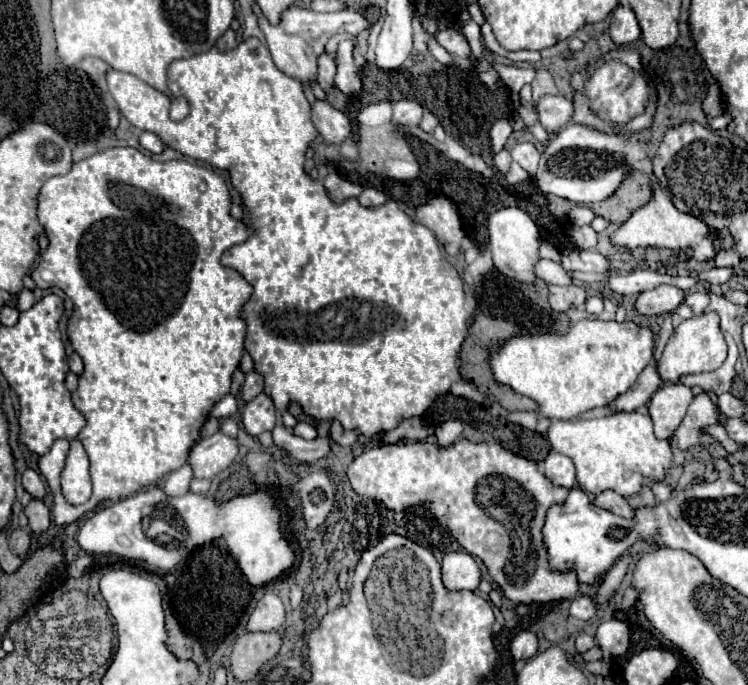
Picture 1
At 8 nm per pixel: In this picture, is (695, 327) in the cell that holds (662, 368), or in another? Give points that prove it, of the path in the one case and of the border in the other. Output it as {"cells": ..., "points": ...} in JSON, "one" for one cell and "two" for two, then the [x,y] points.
{"cells":"one","points":[[686,339]]}

